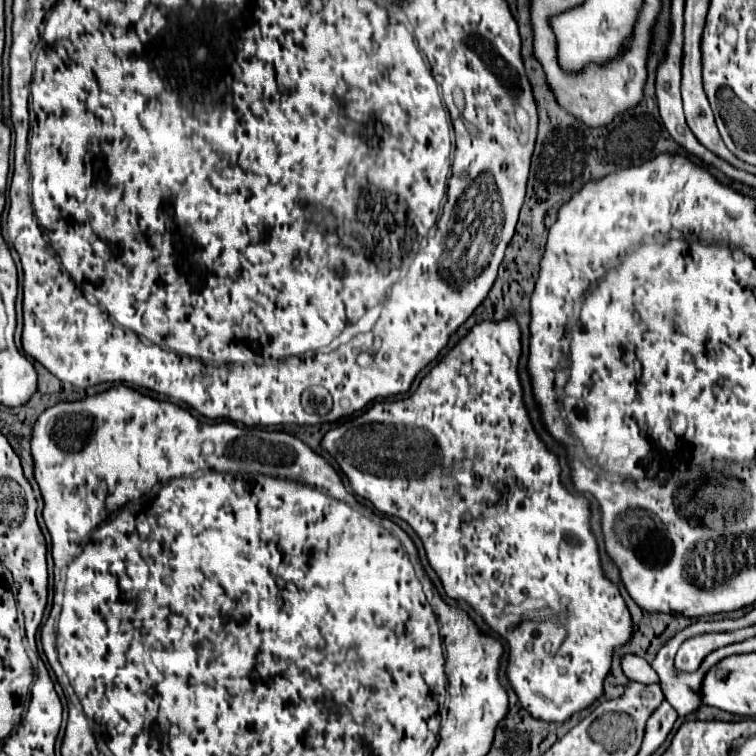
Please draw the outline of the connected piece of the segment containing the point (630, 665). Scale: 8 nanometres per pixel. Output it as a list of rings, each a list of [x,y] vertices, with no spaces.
[[[630,653],[622,655],[620,667],[630,681],[638,681],[638,683],[658,683],[660,681],[656,671],[646,663],[646,659],[638,655],[630,655]]]

